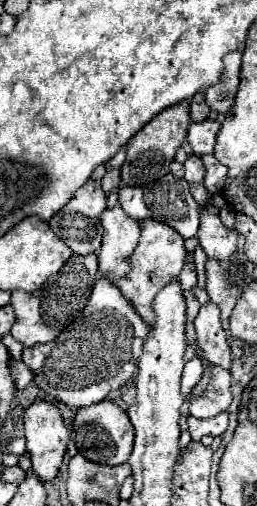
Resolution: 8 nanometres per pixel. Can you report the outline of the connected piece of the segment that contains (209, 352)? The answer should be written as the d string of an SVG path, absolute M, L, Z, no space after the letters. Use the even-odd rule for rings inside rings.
M208 302L204 308L200 308L200 314L196 316L194 326L196 326L198 346L207 360L222 368L230 368L231 347L227 342L224 328L222 328L218 306Z

